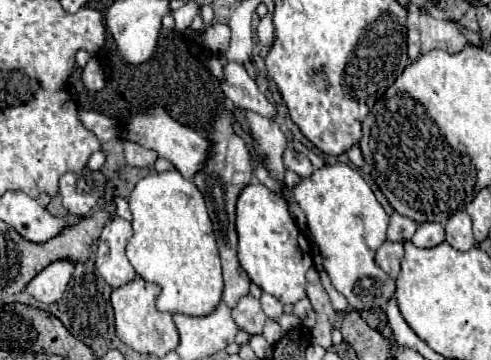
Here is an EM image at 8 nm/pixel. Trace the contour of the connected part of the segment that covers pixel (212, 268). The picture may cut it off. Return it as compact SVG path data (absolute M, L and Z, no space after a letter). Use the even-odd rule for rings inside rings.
M177 170L153 172L137 182L129 206L135 234L127 244L127 258L143 280L161 286L157 308L187 316L213 312L223 292L221 262L203 194L193 180L183 178Z

